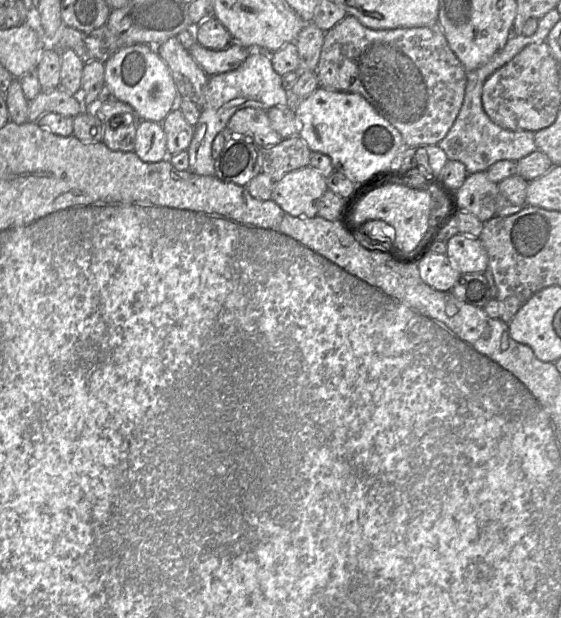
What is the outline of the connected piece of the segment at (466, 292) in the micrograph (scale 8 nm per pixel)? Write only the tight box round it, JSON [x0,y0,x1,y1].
[450,273,490,308]

